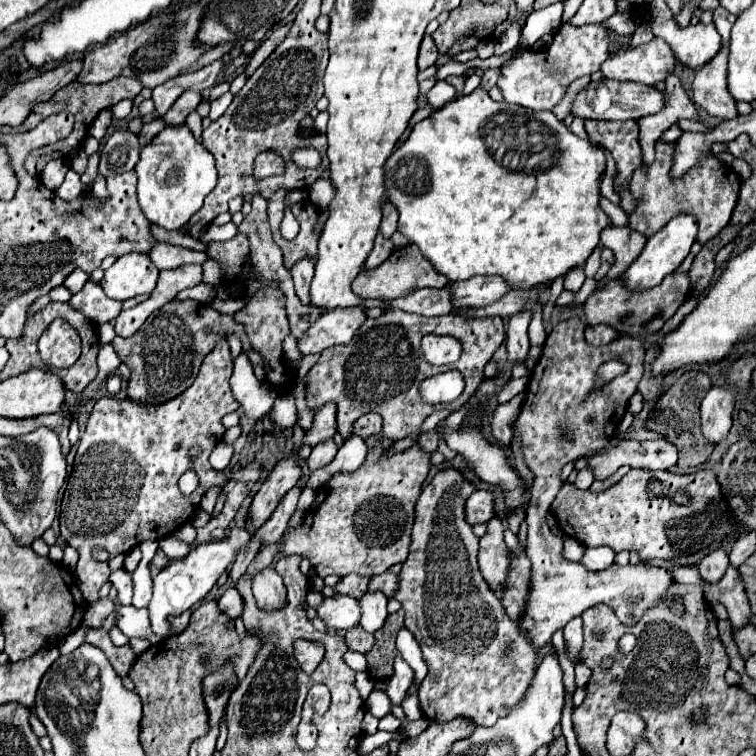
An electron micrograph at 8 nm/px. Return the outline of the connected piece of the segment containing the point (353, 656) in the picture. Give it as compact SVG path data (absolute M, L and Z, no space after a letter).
M349 650L345 653L343 658L347 665L356 672L367 670L367 661L364 654Z

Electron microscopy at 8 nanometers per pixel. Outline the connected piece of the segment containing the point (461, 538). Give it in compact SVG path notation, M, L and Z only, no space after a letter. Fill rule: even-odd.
M453 467L439 471L421 491L409 557L399 573L399 585L393 599L401 603L405 611L405 627L413 631L429 667L429 675L419 687L423 715L433 721L469 717L475 719L477 725L491 727L497 719L509 715L509 711L525 699L537 671L539 655L525 635L521 635L519 627L505 615L505 607L497 597L493 597L493 591L489 591L481 579L477 567L479 539L473 535L471 525L465 519L465 501L473 491L477 491L475 485Z

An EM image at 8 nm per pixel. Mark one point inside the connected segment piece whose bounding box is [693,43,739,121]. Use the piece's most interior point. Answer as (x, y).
(709, 91)

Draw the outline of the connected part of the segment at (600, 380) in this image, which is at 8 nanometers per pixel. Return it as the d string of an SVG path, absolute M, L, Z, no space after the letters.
M607 361L607 363L605 363L605 365L601 365L601 367L599 367L599 371L597 371L597 385L607 383L609 379L613 379L613 377L621 375L623 371L625 371L625 365L623 365L621 361Z

